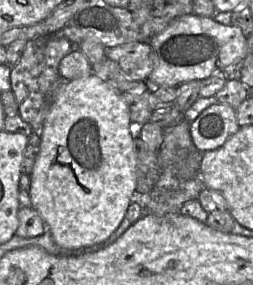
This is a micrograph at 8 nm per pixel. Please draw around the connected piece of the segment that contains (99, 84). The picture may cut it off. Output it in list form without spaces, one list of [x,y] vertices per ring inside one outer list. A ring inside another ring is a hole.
[[[96,74],[63,81],[53,95],[40,136],[41,146],[30,176],[32,206],[48,226],[54,242],[67,252],[100,245],[124,219],[135,199],[136,157],[132,122],[123,93]]]

